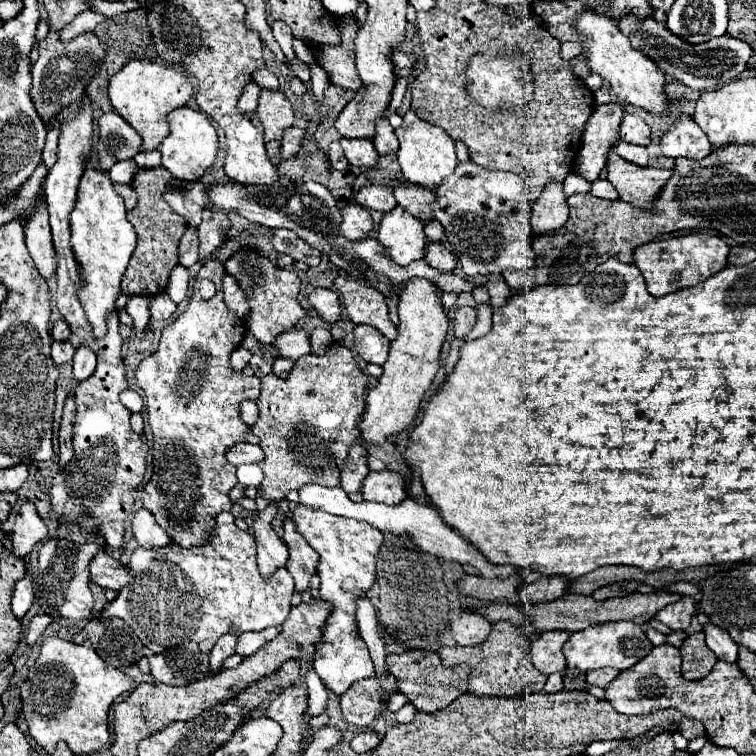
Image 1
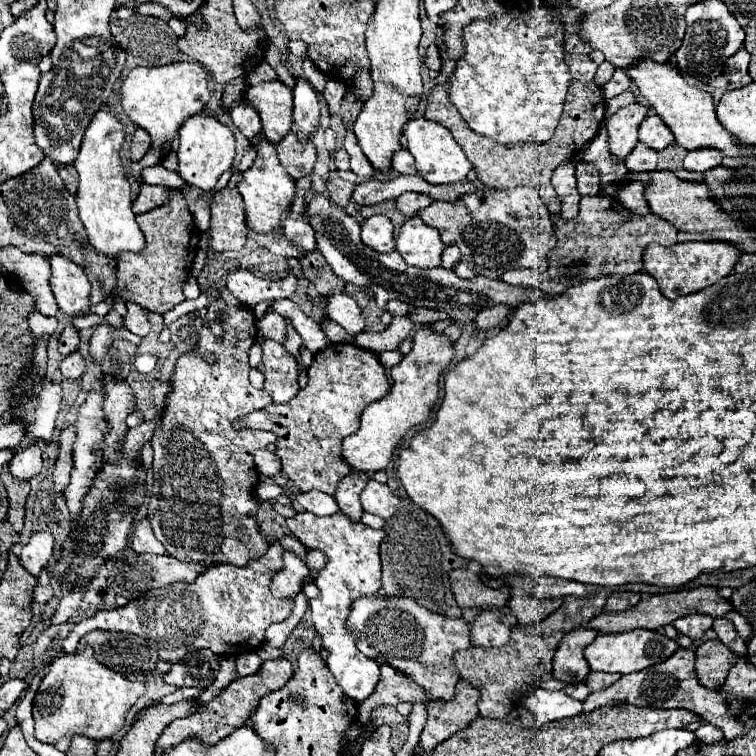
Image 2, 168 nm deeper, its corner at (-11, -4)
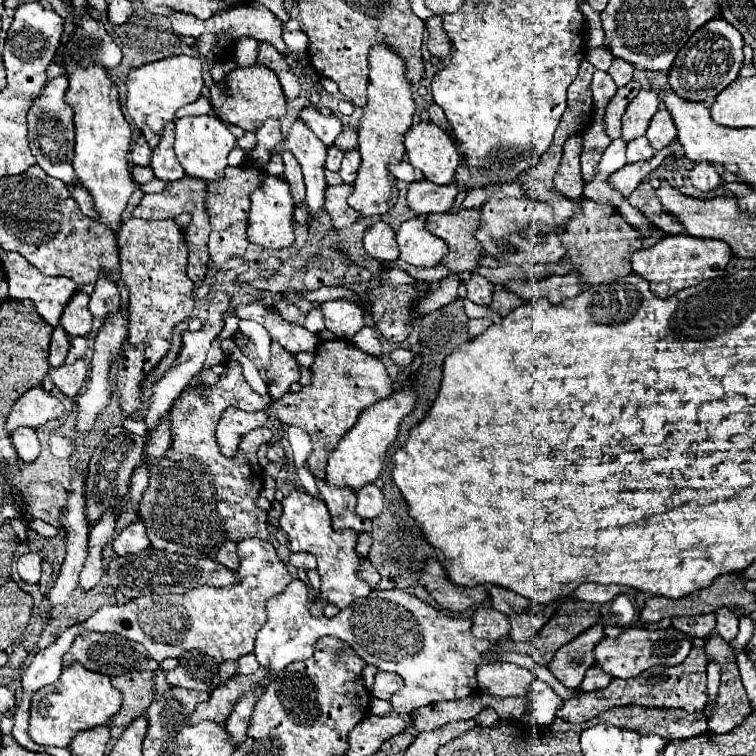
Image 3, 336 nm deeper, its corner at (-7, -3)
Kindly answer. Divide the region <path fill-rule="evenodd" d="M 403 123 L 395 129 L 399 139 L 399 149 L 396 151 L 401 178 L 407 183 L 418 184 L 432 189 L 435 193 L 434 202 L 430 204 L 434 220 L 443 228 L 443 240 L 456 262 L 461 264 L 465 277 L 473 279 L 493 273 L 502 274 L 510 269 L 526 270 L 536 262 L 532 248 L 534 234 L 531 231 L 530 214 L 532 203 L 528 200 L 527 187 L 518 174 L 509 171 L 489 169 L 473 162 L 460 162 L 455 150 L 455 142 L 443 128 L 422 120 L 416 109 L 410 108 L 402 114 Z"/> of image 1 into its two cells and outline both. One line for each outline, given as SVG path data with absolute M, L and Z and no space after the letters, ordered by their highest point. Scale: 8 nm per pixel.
M410 108L402 114L403 123L395 129L399 139L399 149L396 151L401 178L407 183L418 184L427 189L437 189L445 178L453 174L460 160L455 150L455 142L443 128L422 120L416 109Z
M460 162L445 181L433 190L434 202L430 204L434 220L443 228L443 240L456 262L461 264L465 277L473 279L493 273L502 274L510 269L526 270L532 268L536 262L536 255L532 248L534 234L531 231L530 214L532 203L528 200L527 187L518 174L509 171L489 169L473 162Z

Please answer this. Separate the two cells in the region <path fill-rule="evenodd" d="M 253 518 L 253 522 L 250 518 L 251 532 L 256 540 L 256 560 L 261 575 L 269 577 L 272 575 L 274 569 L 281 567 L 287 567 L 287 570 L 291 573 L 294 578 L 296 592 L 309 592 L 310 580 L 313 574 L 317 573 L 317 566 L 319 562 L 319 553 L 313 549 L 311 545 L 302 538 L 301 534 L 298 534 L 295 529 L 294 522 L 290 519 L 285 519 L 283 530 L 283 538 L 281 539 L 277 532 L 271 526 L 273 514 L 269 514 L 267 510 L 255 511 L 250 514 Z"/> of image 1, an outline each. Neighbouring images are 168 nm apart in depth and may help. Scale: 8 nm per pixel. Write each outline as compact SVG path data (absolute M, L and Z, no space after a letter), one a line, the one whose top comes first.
M267 510L255 511L250 514L251 532L256 540L256 560L261 575L269 577L274 569L286 567L289 551L283 539L271 526L273 514Z
M285 519L283 530L283 543L286 544L289 551L289 558L286 562L287 570L294 578L296 592L309 592L310 580L313 574L317 573L319 562L319 553L298 534L294 522Z

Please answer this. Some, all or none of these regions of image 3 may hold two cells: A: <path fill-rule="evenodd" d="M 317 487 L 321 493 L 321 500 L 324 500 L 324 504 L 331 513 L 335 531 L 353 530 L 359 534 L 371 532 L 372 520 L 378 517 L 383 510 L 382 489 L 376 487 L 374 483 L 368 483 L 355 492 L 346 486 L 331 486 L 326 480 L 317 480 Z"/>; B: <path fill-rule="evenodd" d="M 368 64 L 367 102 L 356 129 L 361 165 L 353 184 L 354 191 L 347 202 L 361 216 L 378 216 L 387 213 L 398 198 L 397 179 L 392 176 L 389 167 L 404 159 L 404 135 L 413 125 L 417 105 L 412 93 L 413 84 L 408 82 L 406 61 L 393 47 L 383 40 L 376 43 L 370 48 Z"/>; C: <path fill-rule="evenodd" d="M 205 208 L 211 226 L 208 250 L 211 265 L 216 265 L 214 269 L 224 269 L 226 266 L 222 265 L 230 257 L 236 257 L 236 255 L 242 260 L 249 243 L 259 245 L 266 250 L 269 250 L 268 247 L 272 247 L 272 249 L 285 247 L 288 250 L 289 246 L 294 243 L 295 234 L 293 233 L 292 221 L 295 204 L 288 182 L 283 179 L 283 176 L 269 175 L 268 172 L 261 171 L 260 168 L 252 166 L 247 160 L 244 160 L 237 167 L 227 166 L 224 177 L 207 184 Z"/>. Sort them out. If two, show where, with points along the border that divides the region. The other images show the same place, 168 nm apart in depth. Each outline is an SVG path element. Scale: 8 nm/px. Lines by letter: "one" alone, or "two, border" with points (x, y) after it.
A: two, border (356, 492), (355, 512), (359, 516), (371, 520)
B: one
C: two, border (263, 172), (259, 185), (248, 196), (250, 204), (245, 234), (249, 242)

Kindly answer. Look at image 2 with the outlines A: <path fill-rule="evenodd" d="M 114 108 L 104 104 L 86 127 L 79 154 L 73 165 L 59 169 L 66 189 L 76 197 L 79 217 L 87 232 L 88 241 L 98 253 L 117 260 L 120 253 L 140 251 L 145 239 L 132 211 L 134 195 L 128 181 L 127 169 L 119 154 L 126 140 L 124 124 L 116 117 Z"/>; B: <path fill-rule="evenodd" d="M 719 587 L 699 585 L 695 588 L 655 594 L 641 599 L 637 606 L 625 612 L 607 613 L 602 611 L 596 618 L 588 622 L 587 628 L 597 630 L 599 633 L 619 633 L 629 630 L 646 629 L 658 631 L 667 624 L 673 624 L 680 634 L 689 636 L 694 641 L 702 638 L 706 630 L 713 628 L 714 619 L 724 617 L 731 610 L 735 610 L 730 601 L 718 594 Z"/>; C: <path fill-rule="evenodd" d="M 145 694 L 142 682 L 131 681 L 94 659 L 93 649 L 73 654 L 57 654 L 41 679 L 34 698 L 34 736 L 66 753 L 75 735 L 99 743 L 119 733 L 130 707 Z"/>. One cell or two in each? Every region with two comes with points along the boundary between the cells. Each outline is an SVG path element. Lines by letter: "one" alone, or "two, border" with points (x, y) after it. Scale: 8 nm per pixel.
A: two, border (73, 165), (78, 177), (75, 194)
B: two, border (715, 618), (711, 615), (691, 613), (678, 617), (672, 623)
C: one

